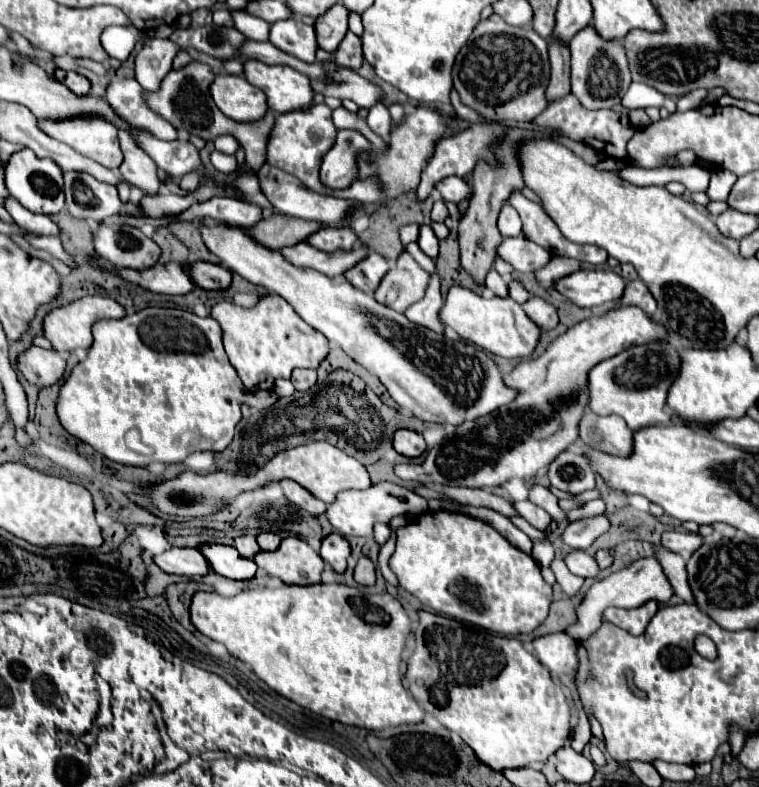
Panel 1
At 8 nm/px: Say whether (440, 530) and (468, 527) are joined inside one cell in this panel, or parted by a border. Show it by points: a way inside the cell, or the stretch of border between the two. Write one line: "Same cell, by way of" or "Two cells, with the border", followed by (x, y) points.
Same cell, by way of (469, 535)

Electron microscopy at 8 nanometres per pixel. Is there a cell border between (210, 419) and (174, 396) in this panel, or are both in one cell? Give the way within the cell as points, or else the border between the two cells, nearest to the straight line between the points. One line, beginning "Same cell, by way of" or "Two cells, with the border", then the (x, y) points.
Same cell, by way of (183, 414)

